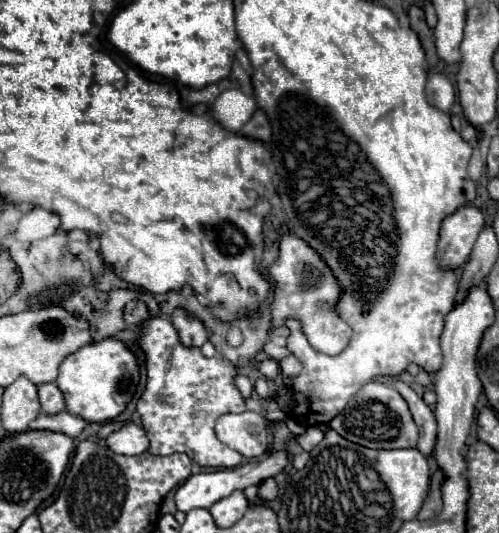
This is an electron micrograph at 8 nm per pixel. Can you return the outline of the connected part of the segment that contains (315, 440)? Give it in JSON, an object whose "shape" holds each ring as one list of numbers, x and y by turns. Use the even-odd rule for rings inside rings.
{"shape":[[308,427,308,431,304,435,298,437,298,443,304,451,312,451,320,441,322,441,322,431,320,429,314,429,314,427]]}

